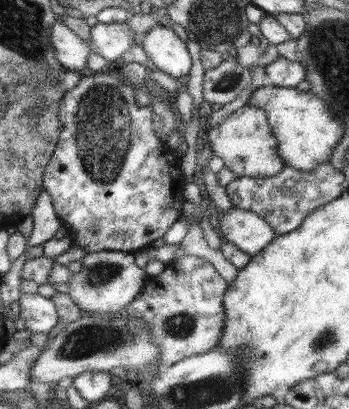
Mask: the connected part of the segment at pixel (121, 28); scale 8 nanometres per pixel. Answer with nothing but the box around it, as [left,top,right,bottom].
[86,22,135,67]

